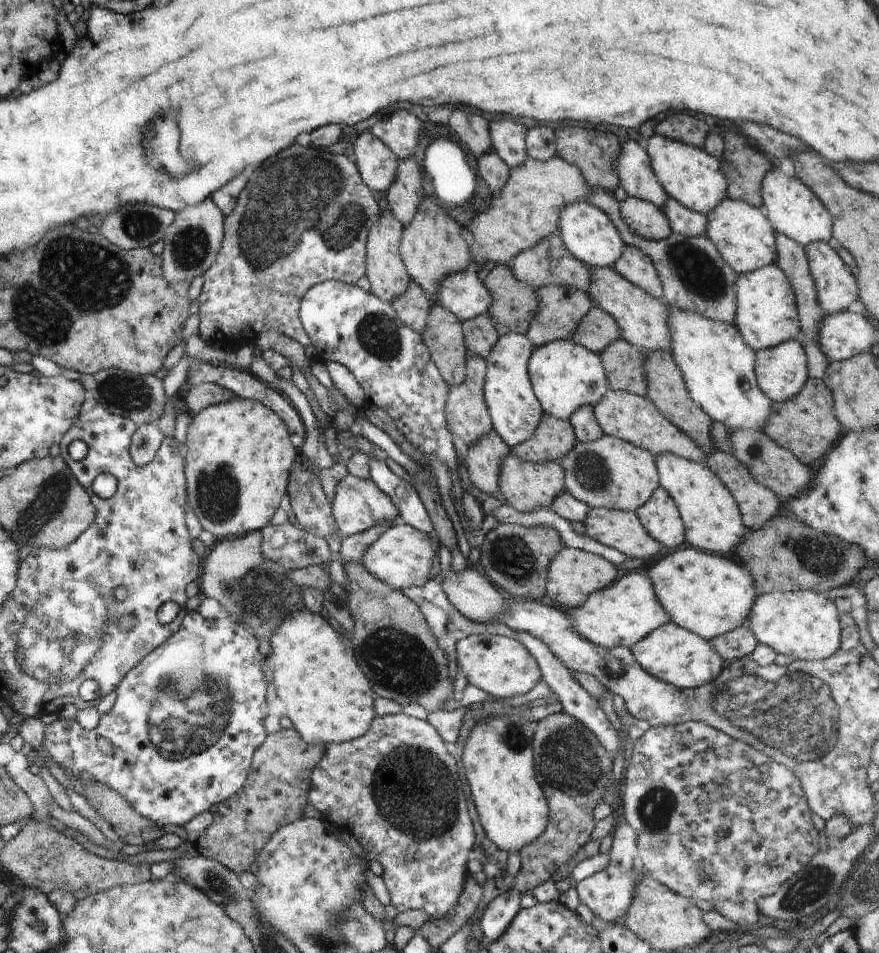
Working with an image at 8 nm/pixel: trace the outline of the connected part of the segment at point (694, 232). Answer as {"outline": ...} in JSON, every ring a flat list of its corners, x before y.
{"outline":[[674,198,666,200,663,213,668,218,670,228,674,233,692,237,705,236,707,215,688,210]]}

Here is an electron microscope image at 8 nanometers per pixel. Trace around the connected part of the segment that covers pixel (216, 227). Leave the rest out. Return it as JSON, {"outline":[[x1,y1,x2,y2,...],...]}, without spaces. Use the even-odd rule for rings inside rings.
{"outline":[[206,198,196,206,188,206,175,212,174,222,166,228,163,238,162,278,168,282,192,282,208,272,214,264,224,238,224,215,211,198]]}

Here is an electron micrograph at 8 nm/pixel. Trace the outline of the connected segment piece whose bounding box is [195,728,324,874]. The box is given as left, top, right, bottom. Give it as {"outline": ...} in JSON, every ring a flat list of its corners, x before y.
{"outline":[[294,728,268,733,264,742,254,752,244,786,228,800,219,803,218,810,213,812,212,824,196,835,195,846,199,854,218,860,220,864,236,874,248,871,248,866,259,860,260,850,278,828,303,818,304,806,308,803,311,788,312,769,320,762,322,756,324,756,324,745,306,744]]}

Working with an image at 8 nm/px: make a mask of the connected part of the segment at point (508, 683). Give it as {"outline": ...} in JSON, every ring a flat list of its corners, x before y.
{"outline":[[504,635,462,636,456,643,456,660,468,682,496,698,526,694,542,679,540,667,518,639]]}

